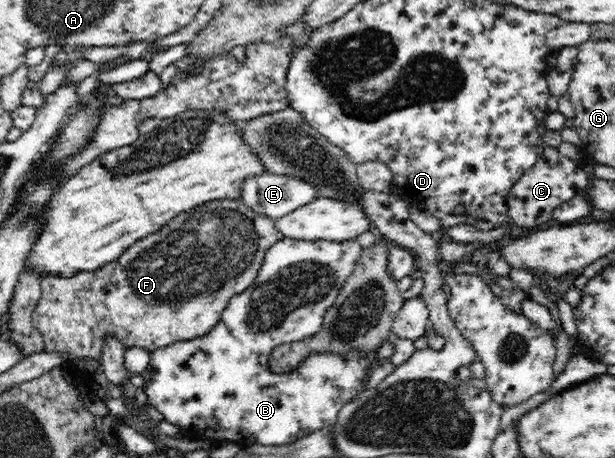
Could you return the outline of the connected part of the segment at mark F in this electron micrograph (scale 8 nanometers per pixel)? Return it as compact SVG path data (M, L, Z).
M240 198L212 200L211 202L200 204L195 208L190 208L187 212L182 212L182 214L173 218L161 230L138 240L118 259L115 259L112 263L104 264L99 270L81 270L81 272L77 272L73 276L59 276L52 272L43 272L40 275L41 298L37 302L37 306L33 308L31 324L44 338L44 351L57 352L57 350L60 350L60 352L64 352L66 354L66 366L76 370L77 365L73 363L75 358L83 358L83 356L95 358L95 360L101 358L101 352L103 352L103 341L101 340L103 340L105 334L116 336L127 349L131 348L131 346L137 346L139 348L146 348L149 352L157 350L157 348L169 346L169 344L179 342L179 340L191 340L191 338L203 336L203 334L207 334L217 324L222 312L229 304L229 299L245 292L256 281L266 250L269 250L269 247L273 246L279 238L282 238L282 236L276 230L276 220L253 211Z

